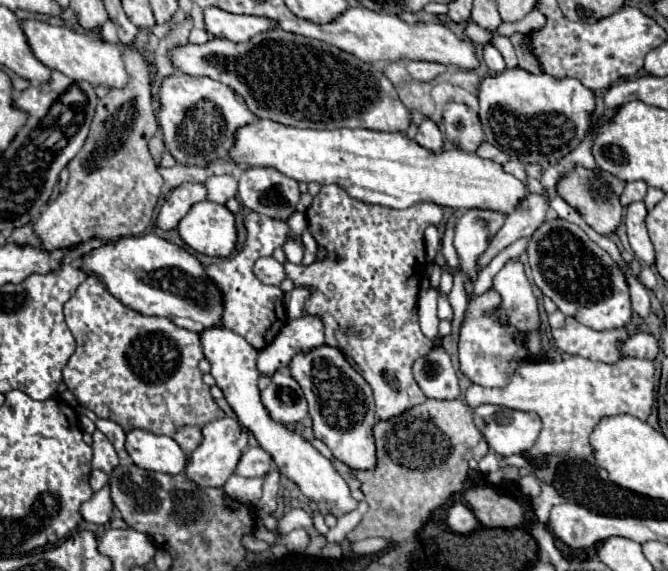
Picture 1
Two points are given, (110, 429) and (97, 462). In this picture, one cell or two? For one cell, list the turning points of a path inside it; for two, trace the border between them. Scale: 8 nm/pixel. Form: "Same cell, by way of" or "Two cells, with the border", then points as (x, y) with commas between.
Two cells, with the border (97, 430), (100, 430), (103, 434), (105, 434), (105, 436), (107, 436), (110, 442), (112, 442), (119, 458), (122, 461)

